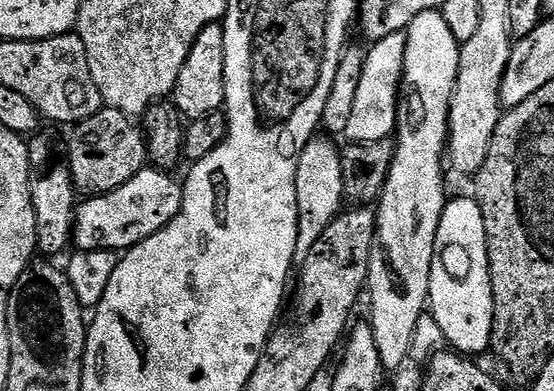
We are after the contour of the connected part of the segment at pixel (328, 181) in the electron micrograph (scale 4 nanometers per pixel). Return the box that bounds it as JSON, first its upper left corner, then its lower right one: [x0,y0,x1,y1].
[293,132,344,267]

